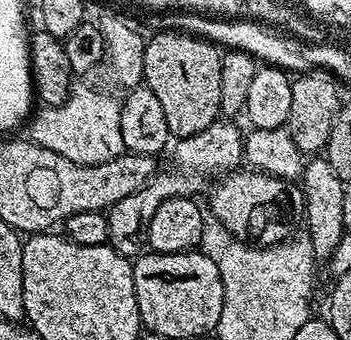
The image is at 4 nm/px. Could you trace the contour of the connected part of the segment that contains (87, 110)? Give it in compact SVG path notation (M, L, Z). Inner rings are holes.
M77 86L61 107L44 107L31 116L33 143L46 149L54 149L54 153L62 153L62 157L70 157L70 161L82 165L98 165L110 161L114 157L125 154L125 147L120 128L121 100L111 99L100 91L91 91L88 87Z

